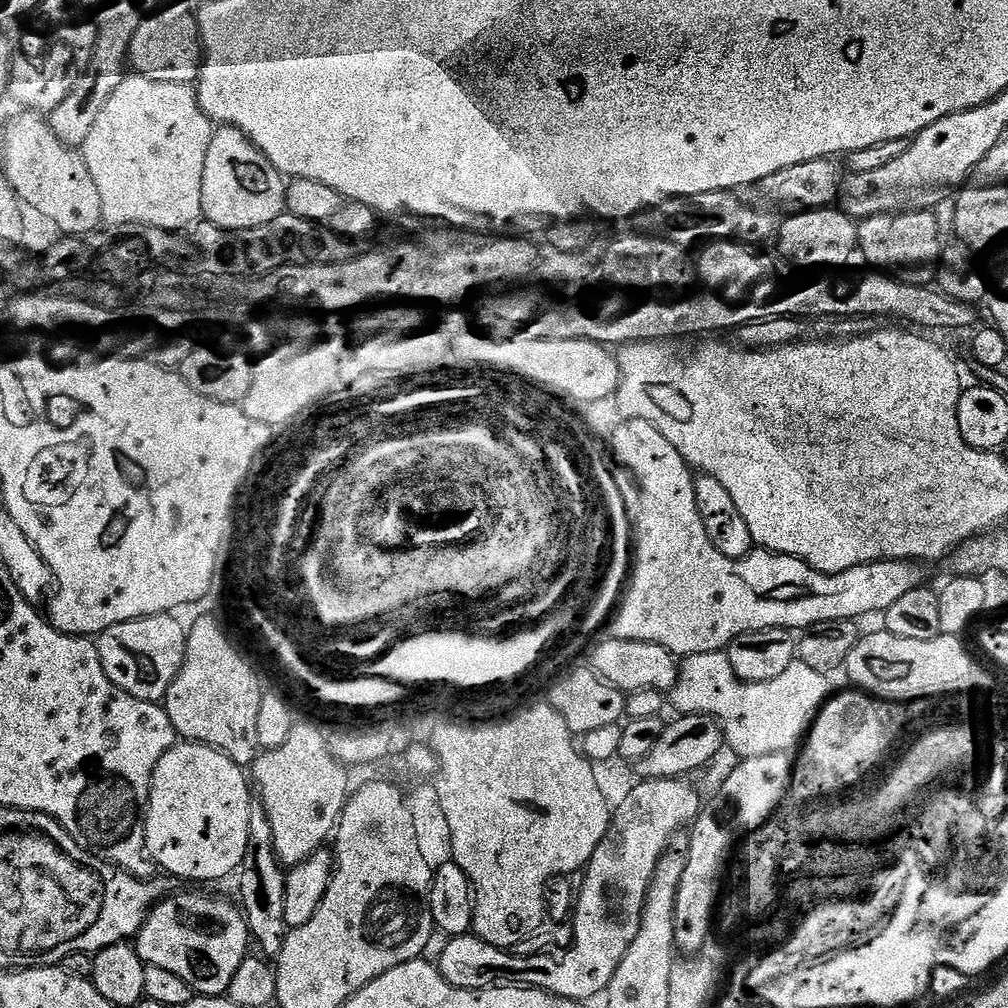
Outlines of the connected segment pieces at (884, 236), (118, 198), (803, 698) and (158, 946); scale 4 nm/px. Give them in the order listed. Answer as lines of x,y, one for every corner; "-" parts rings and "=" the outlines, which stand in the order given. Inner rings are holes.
932,210
922,212
891,212
888,216
871,216
858,224
858,252
873,269
895,276
903,284
928,286
935,281
942,264
942,237
=
135,74
125,75
124,81
110,94
106,106
98,114
94,126
82,145
82,155
94,183
98,186
99,197
102,198
102,214
105,221
112,226
131,226
141,224
147,228
161,228
162,230
174,230
182,232
186,227
186,210
180,205
180,192
202,192
202,169
206,166
206,150
210,150
210,138
214,131
213,121
200,108
196,97
196,89
191,84
175,84
174,82
154,82
144,76
=
799,658
790,664
781,677
764,683
745,683
737,678
730,664
728,704
720,700
720,704
716,704
716,712
711,712
709,717
720,723
725,745
738,754
739,759
764,757
764,748
768,748
768,754
789,753
807,735
820,708
829,699
832,690
828,680
825,673
811,669
=
180,892
169,900
161,899
134,937
136,952
144,965
170,970
170,974
190,982
193,993
223,996
238,966
250,955
248,922
243,911
233,901
232,904
196,892

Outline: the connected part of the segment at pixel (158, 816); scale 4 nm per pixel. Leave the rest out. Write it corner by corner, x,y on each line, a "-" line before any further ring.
178,742
169,752
162,754
154,770
150,802
144,818
147,853
156,863
157,869
164,871
165,868
170,875
180,880
224,880
231,872
233,875
244,860
246,842
250,838
252,803
254,792
241,765
216,748

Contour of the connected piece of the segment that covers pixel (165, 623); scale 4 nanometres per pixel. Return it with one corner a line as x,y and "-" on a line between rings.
172,614
143,616
118,626
110,626
110,630
101,632
95,646
100,655
102,670
106,670
106,678
110,678
114,686
126,690
126,694
134,698
163,701
174,678
180,673
188,645
185,625
180,625
176,618

